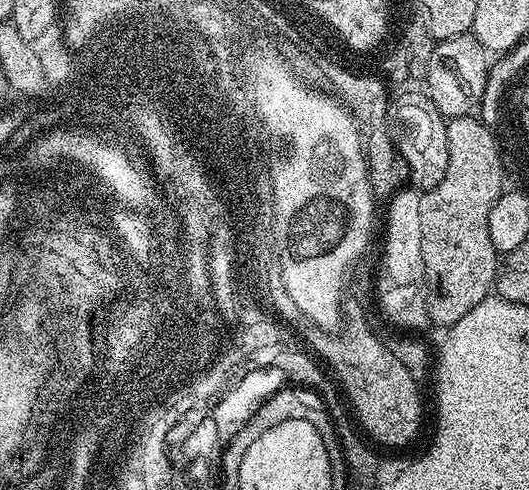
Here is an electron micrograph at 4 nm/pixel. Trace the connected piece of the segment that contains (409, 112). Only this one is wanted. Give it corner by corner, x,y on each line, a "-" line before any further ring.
427,90
404,91
397,99
395,96
394,119
400,122
404,130
398,135
398,146
408,166
408,183
416,186
416,191
420,193
442,185
442,177
446,177
446,165
450,165
450,145
446,137
448,125

